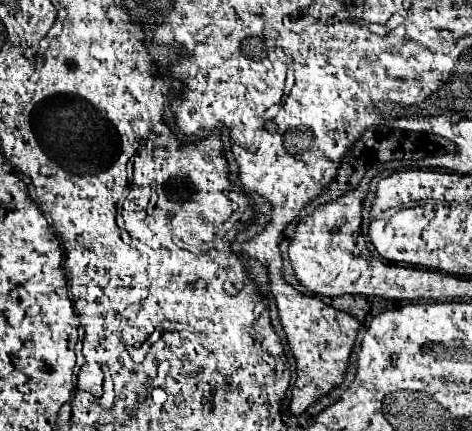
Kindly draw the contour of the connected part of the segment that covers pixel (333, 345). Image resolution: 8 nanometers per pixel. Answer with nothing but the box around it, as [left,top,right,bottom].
[275,293,359,415]

